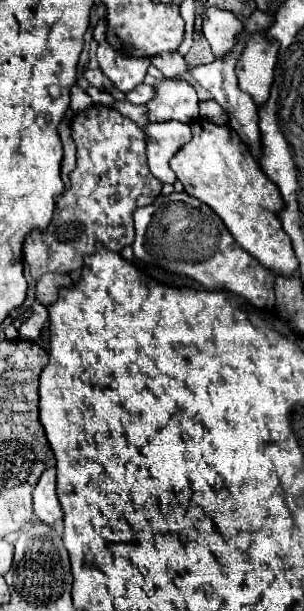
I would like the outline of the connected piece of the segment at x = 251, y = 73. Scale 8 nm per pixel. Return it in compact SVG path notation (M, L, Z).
M265 31L247 35L247 47L237 63L241 91L247 91L257 105L269 97L273 69L277 61L277 43L269 43Z

